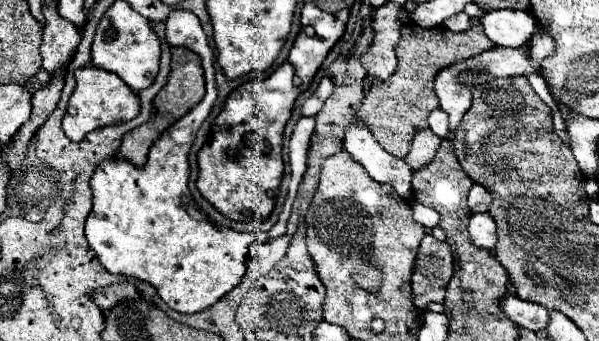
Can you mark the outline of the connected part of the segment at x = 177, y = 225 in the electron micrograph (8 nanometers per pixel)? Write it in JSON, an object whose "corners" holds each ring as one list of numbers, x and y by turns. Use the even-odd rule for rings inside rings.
{"corners":[[300,118,294,126,290,138,292,180,280,220,270,232,236,232,218,226,210,216,206,216,188,190,190,144,174,144,170,140,170,130,166,130,152,144,142,168,120,156,98,164,92,176,94,206,86,220,90,248,108,272,134,276,152,284,172,310,194,314,216,304,242,280,248,246,252,242,264,242,286,234,292,202,306,172,306,156,314,124,314,118]]}

